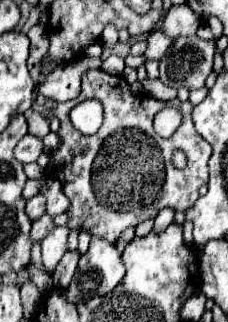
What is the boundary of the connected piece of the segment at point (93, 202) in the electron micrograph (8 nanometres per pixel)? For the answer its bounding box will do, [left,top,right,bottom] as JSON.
[47,70,211,242]

